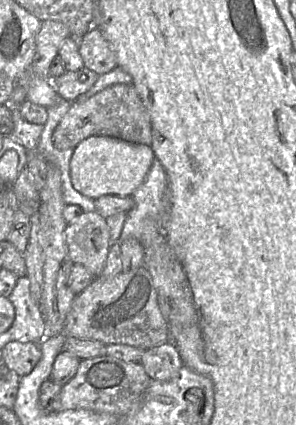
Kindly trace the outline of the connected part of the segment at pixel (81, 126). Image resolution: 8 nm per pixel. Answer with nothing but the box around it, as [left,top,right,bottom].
[52,84,151,150]

